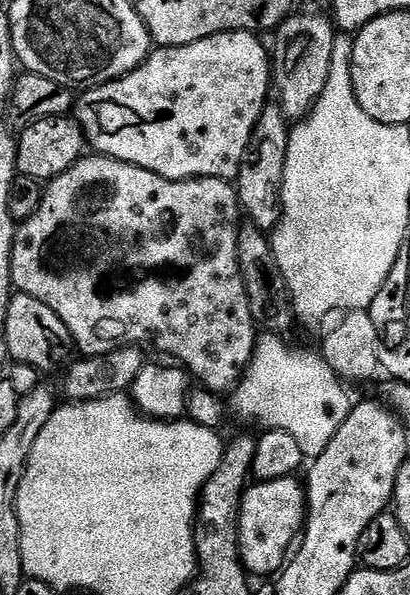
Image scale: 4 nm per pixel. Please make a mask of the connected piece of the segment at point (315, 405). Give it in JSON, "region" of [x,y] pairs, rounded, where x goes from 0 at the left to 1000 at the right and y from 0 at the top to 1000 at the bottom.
{"region":[[[644,560],[624,573],[612,610],[602,615],[602,627],[593,630],[593,637],[583,640],[580,649],[561,664],[566,669],[563,676],[559,669],[559,689],[561,694],[563,689],[573,694],[578,708],[602,714],[595,718],[632,716],[634,724],[705,726],[705,733],[717,733],[724,746],[734,746],[741,771],[766,773],[773,766],[783,766],[783,760],[793,760],[793,753],[802,746],[802,739],[812,739],[822,719],[832,719],[832,713],[841,713],[841,699],[851,699],[861,676],[859,671],[846,671],[846,662],[837,657],[839,644],[812,625],[812,618],[802,618],[785,593],[771,592],[766,587],[761,587],[763,590],[737,588],[729,582],[700,583],[690,575],[698,573],[683,563],[654,560]]]}

